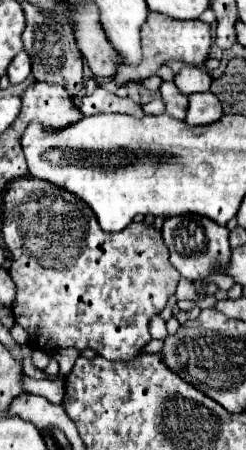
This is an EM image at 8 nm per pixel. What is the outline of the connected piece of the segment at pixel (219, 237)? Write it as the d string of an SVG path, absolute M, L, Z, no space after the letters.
M200 215L170 217L164 221L162 235L164 235L164 243L170 251L170 263L178 269L178 273L184 279L188 279L192 283L204 281L212 273L224 273L224 269L228 267L228 261L230 261L228 235L230 235L230 231L206 217L200 217Z

